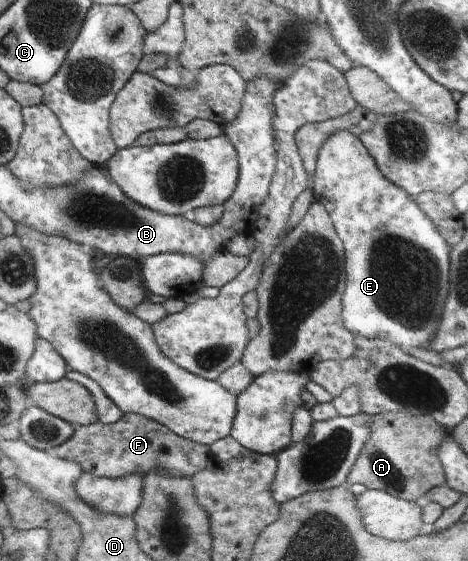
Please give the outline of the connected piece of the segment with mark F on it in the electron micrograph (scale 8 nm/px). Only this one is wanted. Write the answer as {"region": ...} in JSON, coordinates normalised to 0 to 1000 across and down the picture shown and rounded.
{"region":[[[295,736],[263,738],[246,754],[207,750],[194,758],[158,759],[156,775],[107,806],[118,815],[169,825],[169,832],[186,843],[237,854],[297,840],[314,845],[327,836],[344,836],[365,850],[404,850],[447,829],[447,809],[453,807],[449,795],[374,775],[353,758]]]}

